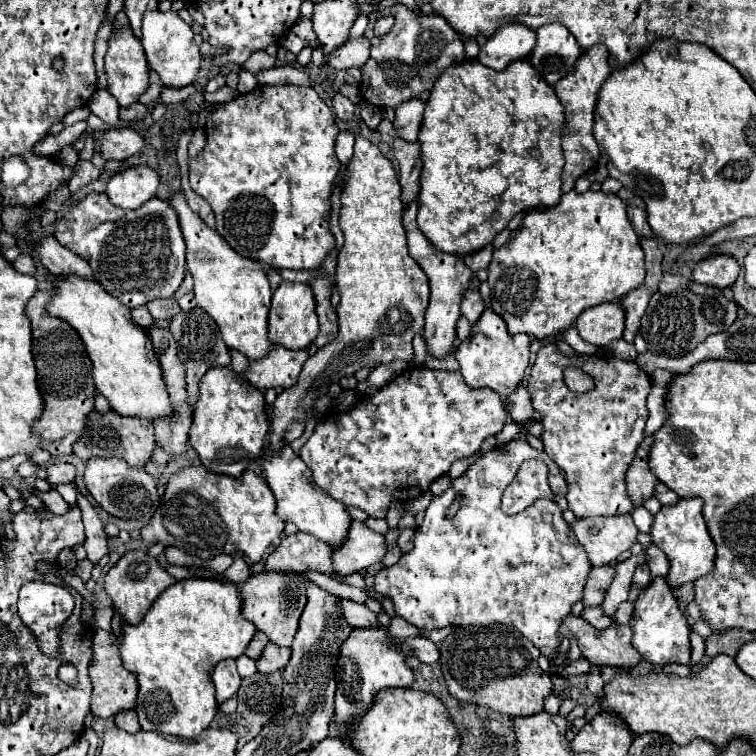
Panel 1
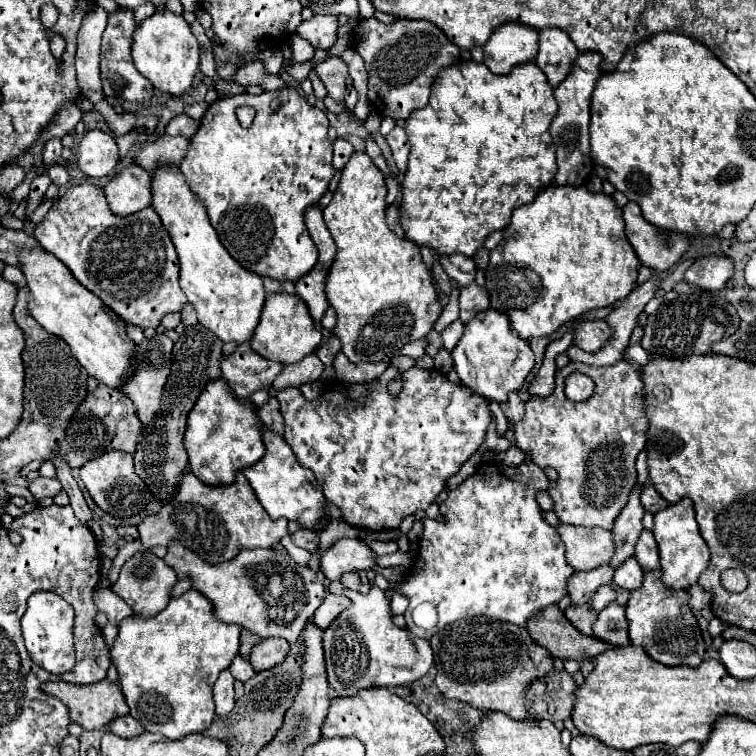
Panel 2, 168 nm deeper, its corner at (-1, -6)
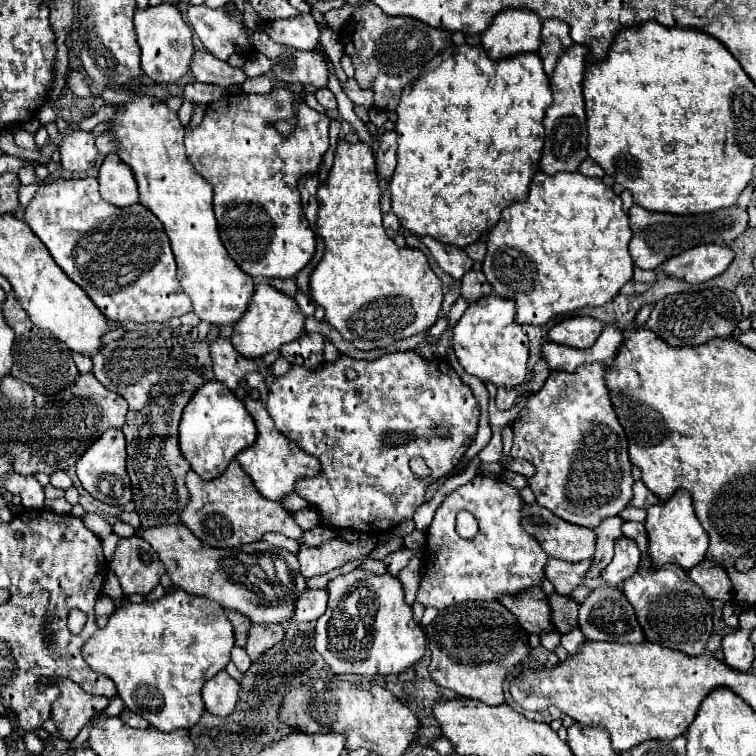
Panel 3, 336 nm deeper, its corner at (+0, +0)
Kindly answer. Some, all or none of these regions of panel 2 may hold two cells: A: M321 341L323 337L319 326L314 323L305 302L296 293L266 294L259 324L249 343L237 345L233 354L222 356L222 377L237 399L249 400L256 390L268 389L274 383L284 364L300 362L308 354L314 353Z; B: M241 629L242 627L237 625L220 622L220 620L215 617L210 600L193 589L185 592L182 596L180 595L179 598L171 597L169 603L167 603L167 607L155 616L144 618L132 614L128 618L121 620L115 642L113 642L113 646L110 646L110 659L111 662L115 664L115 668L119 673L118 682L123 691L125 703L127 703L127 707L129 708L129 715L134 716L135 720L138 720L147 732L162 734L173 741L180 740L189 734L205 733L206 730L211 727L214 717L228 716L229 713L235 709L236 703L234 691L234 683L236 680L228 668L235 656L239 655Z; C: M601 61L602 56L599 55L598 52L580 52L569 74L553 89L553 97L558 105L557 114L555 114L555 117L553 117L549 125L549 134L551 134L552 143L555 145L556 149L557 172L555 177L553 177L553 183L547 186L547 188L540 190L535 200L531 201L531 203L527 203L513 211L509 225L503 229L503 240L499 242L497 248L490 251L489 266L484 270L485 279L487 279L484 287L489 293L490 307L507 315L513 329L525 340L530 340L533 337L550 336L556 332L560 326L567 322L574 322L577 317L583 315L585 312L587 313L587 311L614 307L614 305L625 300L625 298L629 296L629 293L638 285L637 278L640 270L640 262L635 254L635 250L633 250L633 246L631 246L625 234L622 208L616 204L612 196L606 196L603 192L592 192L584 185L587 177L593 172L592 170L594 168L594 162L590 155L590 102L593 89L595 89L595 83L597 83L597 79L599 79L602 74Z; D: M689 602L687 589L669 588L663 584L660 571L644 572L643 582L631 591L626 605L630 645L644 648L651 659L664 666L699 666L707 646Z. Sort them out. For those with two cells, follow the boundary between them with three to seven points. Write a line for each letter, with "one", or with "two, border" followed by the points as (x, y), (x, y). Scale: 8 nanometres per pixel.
A: two, border (248, 343), (256, 353), (268, 359), (279, 360), (283, 364)
B: two, border (227, 669), (224, 669), (216, 677), (212, 686), (212, 701), (216, 716)
C: two, border (553, 183), (559, 185), (583, 185)
D: one

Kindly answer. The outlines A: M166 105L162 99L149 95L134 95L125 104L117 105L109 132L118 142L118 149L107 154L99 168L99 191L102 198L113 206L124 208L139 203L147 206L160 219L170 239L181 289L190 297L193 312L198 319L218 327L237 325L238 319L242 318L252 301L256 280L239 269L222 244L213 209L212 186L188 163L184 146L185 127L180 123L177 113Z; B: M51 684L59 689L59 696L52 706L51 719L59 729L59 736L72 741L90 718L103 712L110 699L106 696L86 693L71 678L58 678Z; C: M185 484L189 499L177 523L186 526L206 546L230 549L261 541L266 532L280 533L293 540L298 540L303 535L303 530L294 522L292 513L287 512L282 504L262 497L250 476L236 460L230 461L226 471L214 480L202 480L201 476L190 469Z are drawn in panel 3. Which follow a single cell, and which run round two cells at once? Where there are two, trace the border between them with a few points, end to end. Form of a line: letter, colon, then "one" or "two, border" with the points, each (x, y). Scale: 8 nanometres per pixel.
A: two, border (114, 152), (133, 173), (139, 202)
B: one
C: one

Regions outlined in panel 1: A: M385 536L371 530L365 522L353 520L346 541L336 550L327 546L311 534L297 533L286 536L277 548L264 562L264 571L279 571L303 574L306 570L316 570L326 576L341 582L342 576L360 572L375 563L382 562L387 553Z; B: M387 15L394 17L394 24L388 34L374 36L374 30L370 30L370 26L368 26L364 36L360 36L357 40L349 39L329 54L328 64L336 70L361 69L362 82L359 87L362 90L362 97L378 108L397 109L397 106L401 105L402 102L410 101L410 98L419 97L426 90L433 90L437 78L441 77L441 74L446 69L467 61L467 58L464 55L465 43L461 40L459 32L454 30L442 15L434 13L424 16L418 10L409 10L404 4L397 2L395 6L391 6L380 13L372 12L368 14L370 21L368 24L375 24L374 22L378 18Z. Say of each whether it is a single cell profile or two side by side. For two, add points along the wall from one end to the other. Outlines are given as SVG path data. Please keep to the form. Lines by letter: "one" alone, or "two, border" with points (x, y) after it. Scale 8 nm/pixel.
A: two, border (333, 550), (331, 554), (333, 567), (342, 575)
B: two, border (365, 34), (370, 43), (370, 53), (361, 68)

